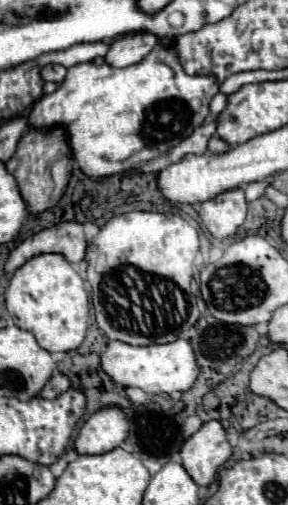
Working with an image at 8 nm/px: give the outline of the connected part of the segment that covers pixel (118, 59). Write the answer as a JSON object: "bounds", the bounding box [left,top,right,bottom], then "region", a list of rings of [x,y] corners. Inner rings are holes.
{"bounds":[104,31,158,67],"region":[[[132,31],[114,39],[104,59],[112,67],[128,67],[142,61],[154,49],[156,43],[158,43],[158,37],[154,33]]]}

